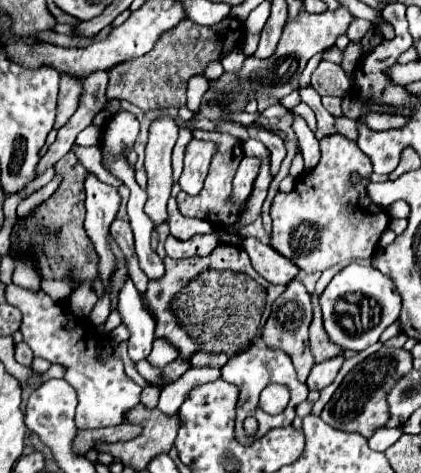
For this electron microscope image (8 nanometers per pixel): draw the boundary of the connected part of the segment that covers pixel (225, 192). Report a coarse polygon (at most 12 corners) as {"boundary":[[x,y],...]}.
{"boundary":[[219,131],[193,137],[219,145],[199,195],[177,195],[185,217],[217,229],[233,225],[241,205],[227,201],[243,157],[241,143]]}

